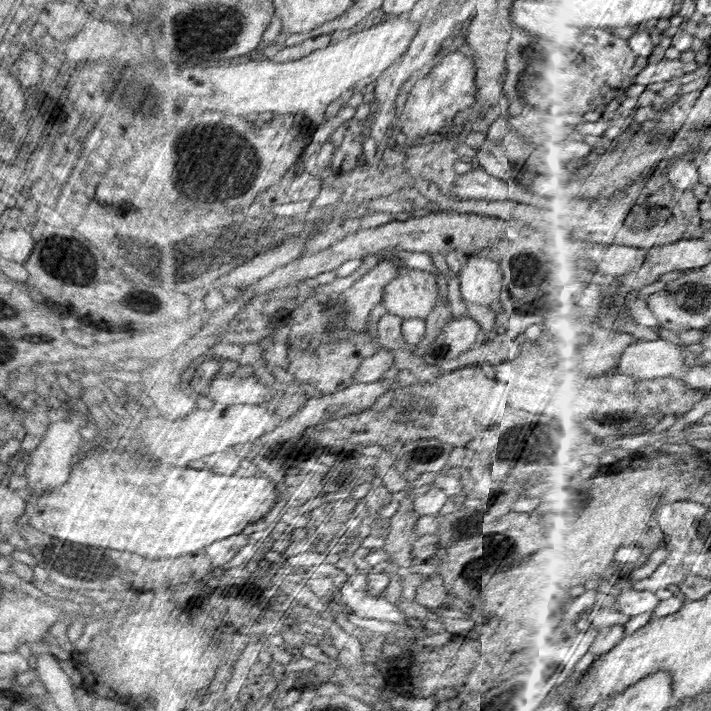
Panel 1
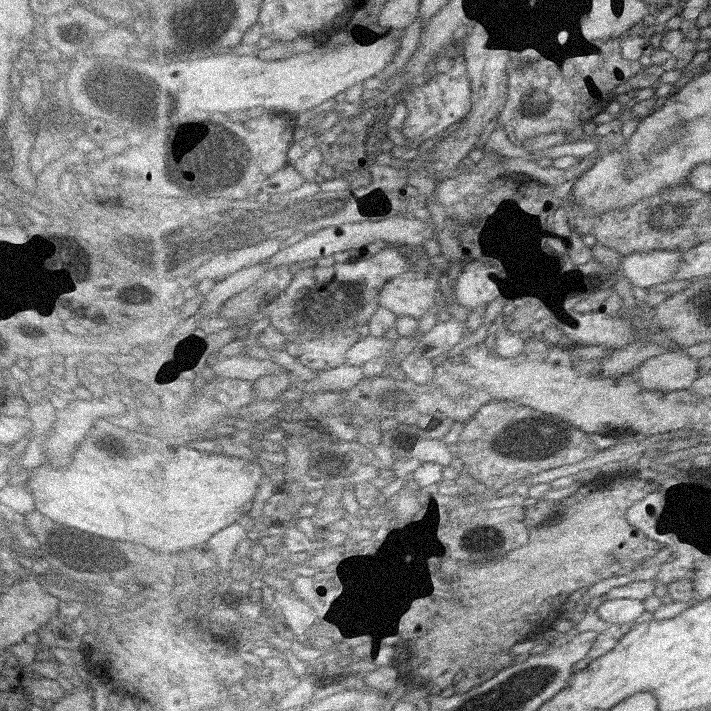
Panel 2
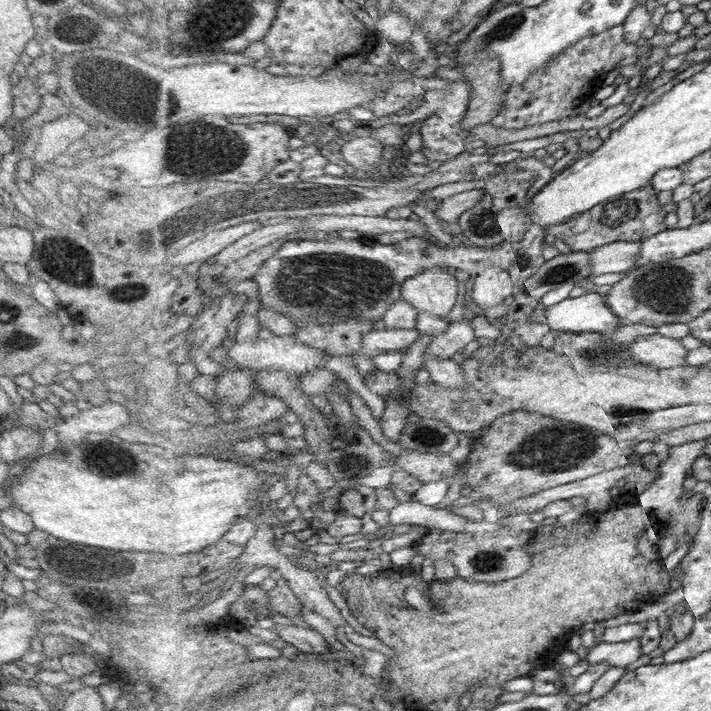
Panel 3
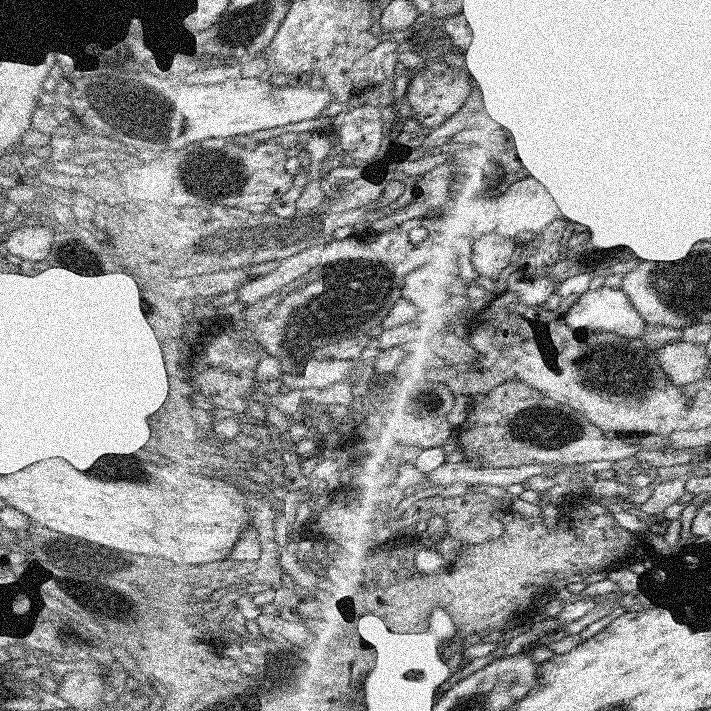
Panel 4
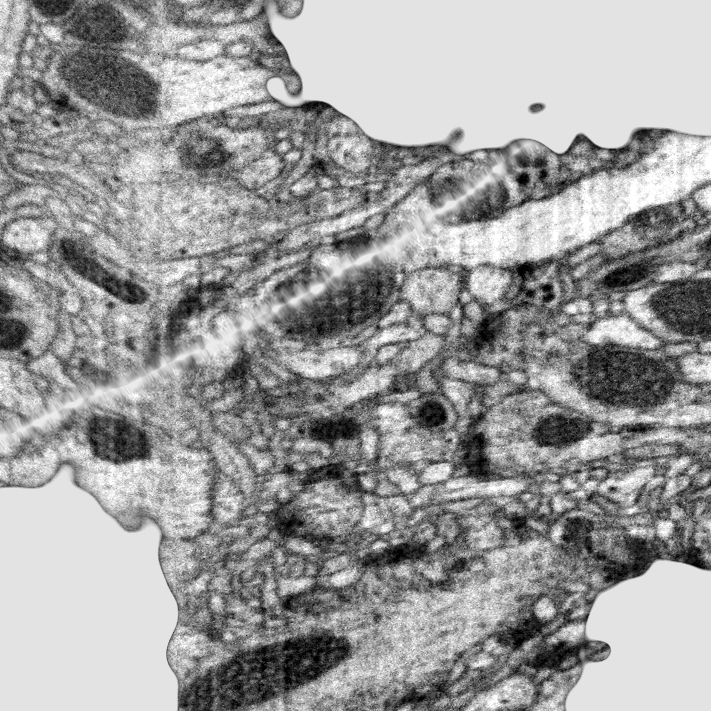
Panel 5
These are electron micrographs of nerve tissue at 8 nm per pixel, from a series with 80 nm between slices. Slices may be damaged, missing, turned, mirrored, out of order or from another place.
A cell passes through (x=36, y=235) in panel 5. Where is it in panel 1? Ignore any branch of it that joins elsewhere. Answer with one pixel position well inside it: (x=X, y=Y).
(x=12, y=245)

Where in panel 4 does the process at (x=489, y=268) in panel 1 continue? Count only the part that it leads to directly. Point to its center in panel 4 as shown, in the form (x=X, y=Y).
(x=491, y=256)

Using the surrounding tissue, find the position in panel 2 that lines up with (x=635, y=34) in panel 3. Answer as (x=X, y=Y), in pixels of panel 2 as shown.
(x=634, y=51)

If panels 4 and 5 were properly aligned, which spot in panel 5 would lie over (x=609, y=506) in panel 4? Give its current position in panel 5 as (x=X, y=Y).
(x=615, y=505)

